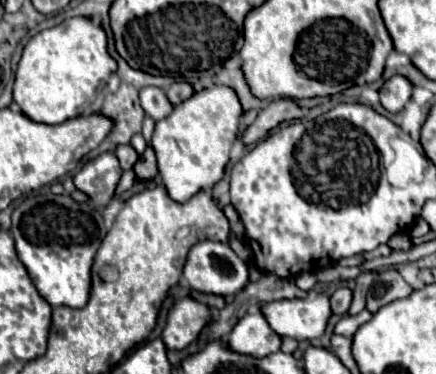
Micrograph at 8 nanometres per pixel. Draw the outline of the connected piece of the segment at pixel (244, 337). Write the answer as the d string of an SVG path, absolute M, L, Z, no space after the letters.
M258 308L256 312L248 312L232 330L228 338L228 346L234 352L240 354L252 354L252 356L268 356L272 352L278 352L282 344L280 334L276 334L270 324L266 322L266 316Z

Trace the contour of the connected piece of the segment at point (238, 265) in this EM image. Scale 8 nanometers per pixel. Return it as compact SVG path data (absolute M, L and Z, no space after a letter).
M200 242L196 244L188 260L184 264L182 276L188 280L192 290L204 292L204 294L214 294L214 296L234 296L238 294L246 284L248 284L248 266L246 262L224 242Z

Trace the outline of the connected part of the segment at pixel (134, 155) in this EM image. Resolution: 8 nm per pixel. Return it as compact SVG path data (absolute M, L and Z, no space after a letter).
M130 144L116 148L116 156L118 156L118 160L120 160L122 170L130 170L130 168L134 168L134 164L136 164L136 160L138 160L138 152L136 152Z

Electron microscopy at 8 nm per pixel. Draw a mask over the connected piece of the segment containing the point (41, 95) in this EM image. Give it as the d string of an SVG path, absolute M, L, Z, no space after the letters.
M74 16L30 38L18 64L14 102L36 122L60 124L88 112L112 72L116 72L116 60L108 54L104 28L92 22L92 18Z

